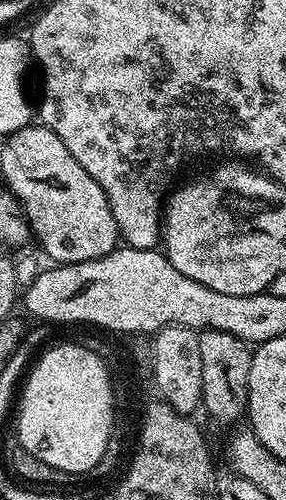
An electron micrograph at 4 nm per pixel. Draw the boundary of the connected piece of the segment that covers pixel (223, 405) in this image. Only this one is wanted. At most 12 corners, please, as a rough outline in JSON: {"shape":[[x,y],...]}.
{"shape":[[205,329],[202,408],[234,426],[247,411],[252,346]]}

